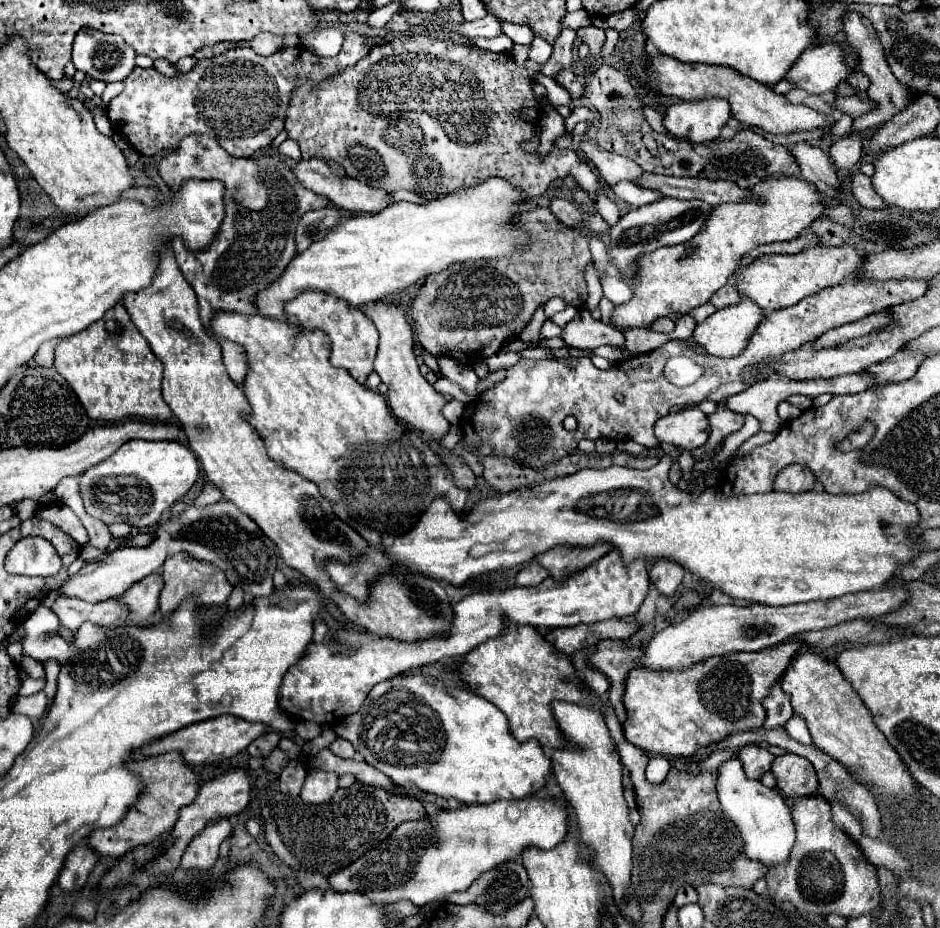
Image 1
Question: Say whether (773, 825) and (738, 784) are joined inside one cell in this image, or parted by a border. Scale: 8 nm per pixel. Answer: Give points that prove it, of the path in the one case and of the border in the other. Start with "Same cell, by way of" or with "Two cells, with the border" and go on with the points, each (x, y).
Same cell, by way of (756, 807)

